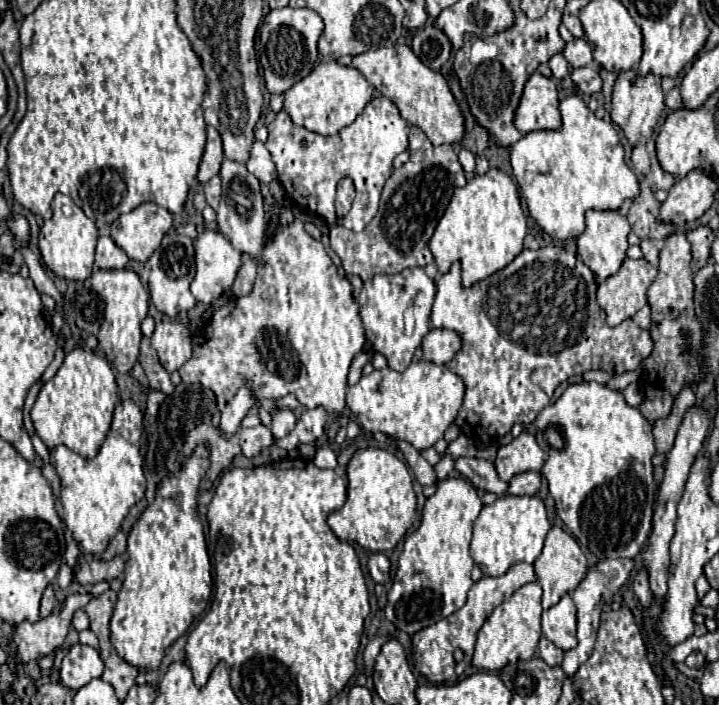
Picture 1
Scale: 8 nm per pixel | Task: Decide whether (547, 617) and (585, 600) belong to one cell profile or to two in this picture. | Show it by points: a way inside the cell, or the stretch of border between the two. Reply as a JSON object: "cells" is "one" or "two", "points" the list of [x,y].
{"cells":"two","points":[[565,653],[568,652],[568,650],[573,650],[576,646],[578,646],[577,608],[570,594]]}

